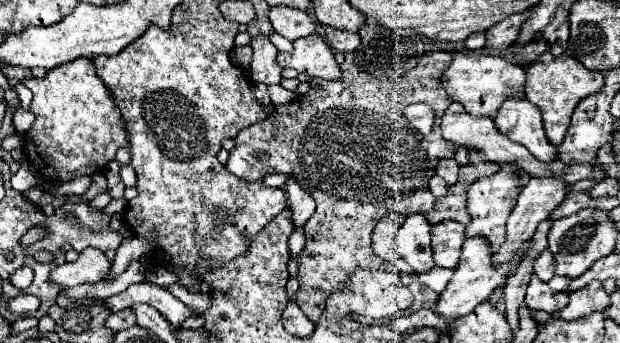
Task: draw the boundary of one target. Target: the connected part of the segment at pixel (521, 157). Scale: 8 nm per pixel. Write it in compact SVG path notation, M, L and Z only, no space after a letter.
M452 103L452 105L446 109L446 113L442 115L442 123L440 123L442 137L448 139L448 141L452 141L454 145L462 145L462 147L466 147L466 149L474 149L474 151L478 151L478 153L484 153L484 155L488 157L488 161L492 161L492 163L502 165L502 163L510 163L510 161L514 163L514 161L516 161L516 163L518 163L526 173L530 173L532 177L562 175L568 185L572 185L572 183L576 183L576 181L580 181L580 179L590 179L590 177L596 173L596 169L600 169L598 165L590 165L590 163L574 163L574 165L562 165L560 161L542 163L542 161L538 161L536 157L532 157L522 145L512 143L512 141L508 141L502 133L498 133L490 117L474 117L474 115L462 111L462 109L464 109L464 107L462 107L460 103Z

